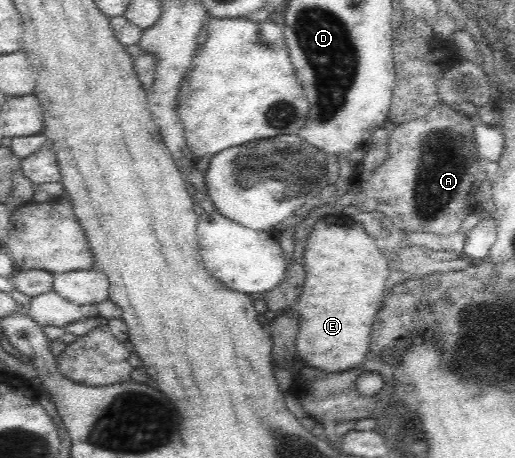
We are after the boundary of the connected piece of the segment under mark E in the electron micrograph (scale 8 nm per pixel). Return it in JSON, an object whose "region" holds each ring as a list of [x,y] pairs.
{"region":[[[326,215],[325,218],[318,218],[313,231],[309,233],[303,266],[305,266],[307,278],[295,304],[295,310],[299,312],[299,318],[301,318],[299,332],[295,338],[299,356],[307,364],[317,366],[318,370],[327,373],[343,372],[343,370],[359,366],[369,352],[375,314],[379,312],[381,300],[385,296],[385,282],[389,278],[389,262],[385,254],[379,250],[377,242],[365,232],[365,228],[359,221],[349,226],[339,226],[329,222]]]}

